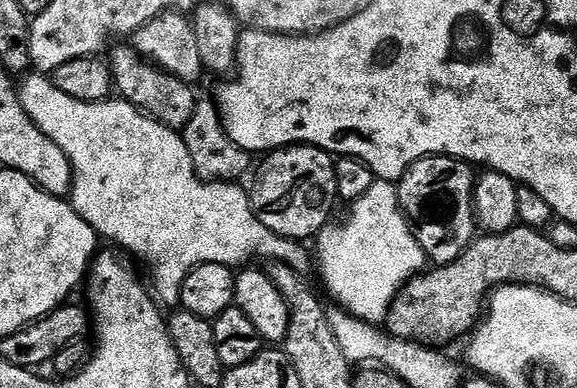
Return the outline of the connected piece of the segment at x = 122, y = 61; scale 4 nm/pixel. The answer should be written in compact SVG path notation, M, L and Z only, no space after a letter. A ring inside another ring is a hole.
M116 43L110 52L109 67L114 91L134 108L161 122L165 127L182 130L193 115L197 103L195 92L191 89L194 87L188 81L171 76L163 69L144 60L130 43Z

